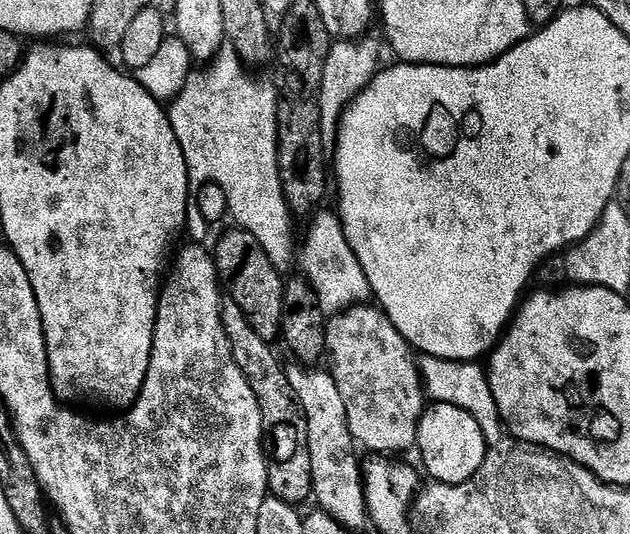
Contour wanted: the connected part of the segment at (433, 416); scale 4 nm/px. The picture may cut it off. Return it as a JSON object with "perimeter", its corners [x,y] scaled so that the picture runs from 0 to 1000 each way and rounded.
{"perimeter":[[[713,757],[684,758],[675,766],[662,801],[662,841],[687,901],[702,906],[737,906],[759,884],[778,843],[759,790],[737,768]]]}

